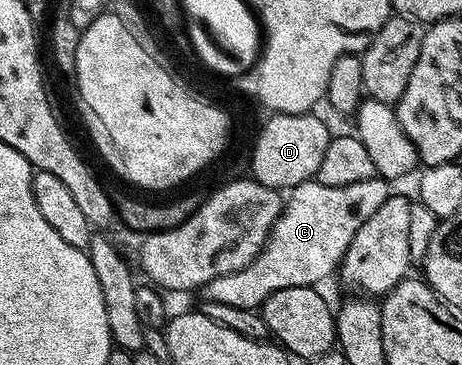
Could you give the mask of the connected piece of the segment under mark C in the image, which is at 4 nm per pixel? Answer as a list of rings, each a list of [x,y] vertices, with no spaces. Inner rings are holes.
[[[381,177],[356,181],[356,185],[333,187],[311,181],[291,187],[261,253],[244,269],[208,281],[200,288],[201,298],[207,303],[236,305],[236,309],[252,311],[261,308],[262,303],[268,301],[272,293],[280,293],[280,289],[321,284],[321,279],[341,268],[352,237],[356,237],[360,225],[390,199],[390,187],[391,184]]]

